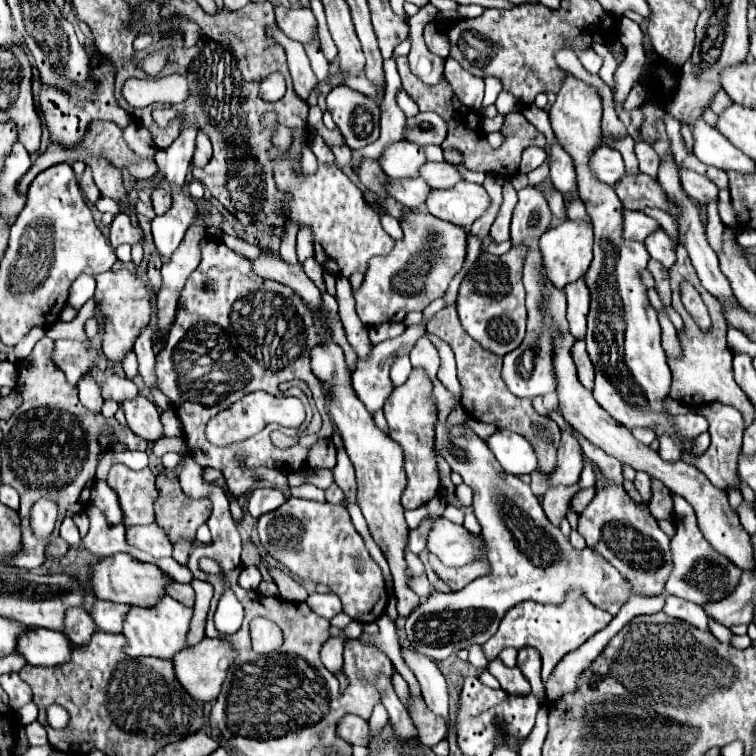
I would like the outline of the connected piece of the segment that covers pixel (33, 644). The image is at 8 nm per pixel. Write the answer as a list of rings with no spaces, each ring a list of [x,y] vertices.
[[[32,629],[20,637],[18,653],[26,657],[30,665],[56,667],[68,663],[72,645],[68,643],[68,637],[64,633],[48,629]]]

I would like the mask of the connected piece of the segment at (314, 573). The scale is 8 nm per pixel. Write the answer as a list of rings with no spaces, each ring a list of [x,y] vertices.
[[[290,497],[282,507],[258,519],[258,535],[266,553],[278,563],[286,565],[294,575],[328,585],[328,589],[340,597],[344,613],[352,619],[372,623],[384,613],[388,593],[382,571],[370,557],[362,535],[354,529],[342,503],[334,505]]]

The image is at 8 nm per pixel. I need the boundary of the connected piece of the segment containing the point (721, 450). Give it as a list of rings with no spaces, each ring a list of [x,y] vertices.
[[[708,403],[704,407],[698,409],[698,413],[702,417],[706,417],[708,425],[710,425],[710,435],[712,435],[712,445],[708,447],[708,451],[700,457],[688,457],[682,453],[682,459],[694,467],[698,467],[712,485],[726,489],[728,485],[738,489],[738,479],[736,479],[736,455],[740,455],[740,447],[742,447],[742,433],[744,433],[744,421],[742,415],[732,415],[732,409],[728,405],[722,403]]]

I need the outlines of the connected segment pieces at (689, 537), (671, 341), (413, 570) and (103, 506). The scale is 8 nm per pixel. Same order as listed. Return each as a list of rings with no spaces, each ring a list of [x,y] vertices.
[[[674,495],[672,499],[674,499],[674,517],[676,517],[676,535],[672,539],[674,569],[666,583],[666,591],[670,595],[688,599],[698,605],[724,599],[724,595],[728,595],[728,591],[732,591],[732,587],[740,583],[742,571],[730,559],[724,559],[722,555],[716,555],[716,551],[712,551],[712,545],[704,539],[702,531],[698,529],[696,513],[692,511],[692,505],[680,495]]]
[[[658,311],[658,319],[660,319],[660,325],[662,325],[662,347],[664,347],[666,355],[678,357],[682,351],[680,351],[680,341],[678,341],[676,329],[672,327],[670,319],[666,317],[666,313]]]
[[[406,545],[406,549],[404,549],[404,559],[406,559],[406,563],[408,563],[410,575],[420,575],[420,573],[424,573],[424,565],[422,565],[420,557],[414,555],[414,553],[408,549],[408,545]]]
[[[96,481],[92,487],[92,495],[90,495],[90,503],[96,505],[112,525],[122,523],[124,513],[120,511],[120,503],[116,499],[116,491],[112,491],[112,487],[108,487],[106,481]]]

